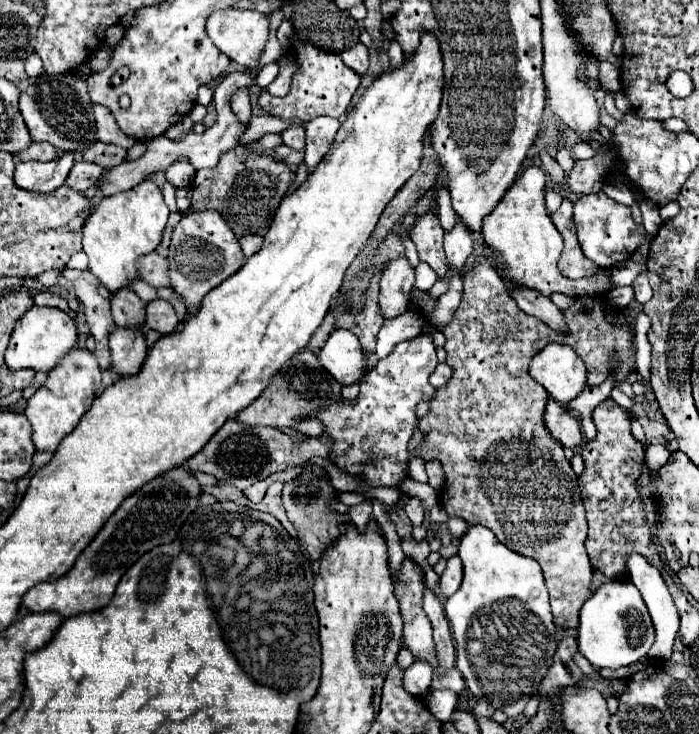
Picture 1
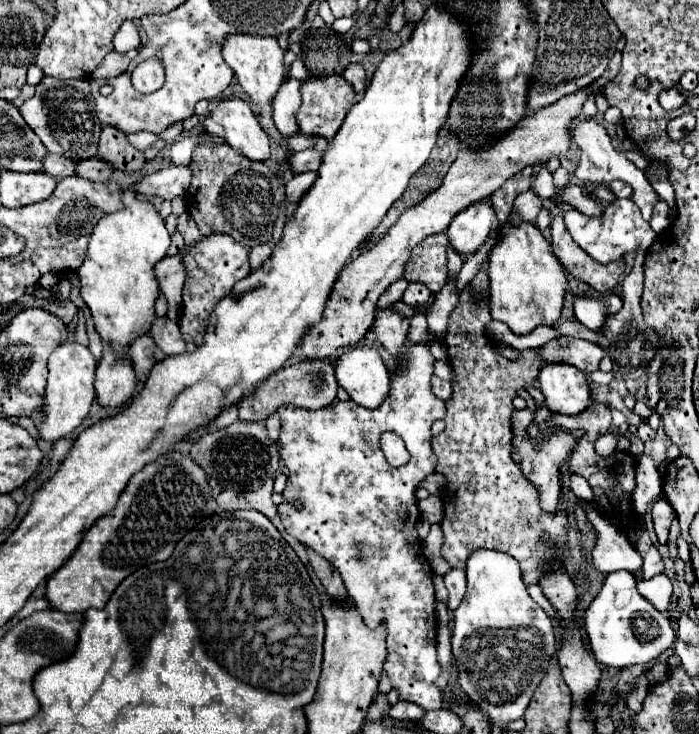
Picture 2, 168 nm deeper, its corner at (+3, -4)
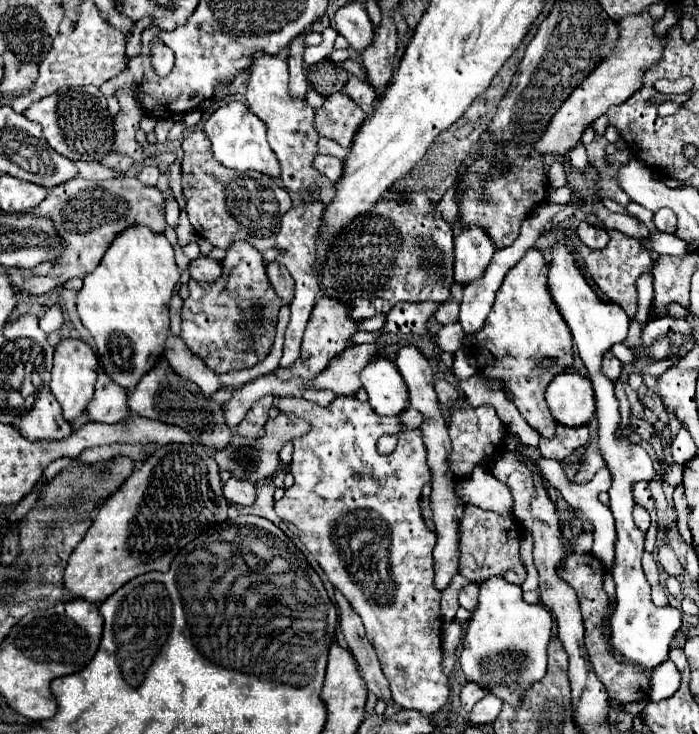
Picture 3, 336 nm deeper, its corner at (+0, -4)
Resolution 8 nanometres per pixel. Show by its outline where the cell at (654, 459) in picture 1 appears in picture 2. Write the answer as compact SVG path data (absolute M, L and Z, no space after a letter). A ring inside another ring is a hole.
M642 455L638 459L638 467L636 467L636 489L632 493L634 513L644 517L652 499L660 497L660 495L662 495L662 481L658 475L658 469L650 457Z

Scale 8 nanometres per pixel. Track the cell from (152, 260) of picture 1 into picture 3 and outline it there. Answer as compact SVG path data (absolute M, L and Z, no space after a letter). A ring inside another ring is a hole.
M199 257L189 263L189 275L195 281L215 281L221 275L221 265L215 259L209 257Z

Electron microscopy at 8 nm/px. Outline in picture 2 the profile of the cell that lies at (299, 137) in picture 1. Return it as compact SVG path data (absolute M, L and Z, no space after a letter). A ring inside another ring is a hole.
M286 79L282 87L278 89L274 97L274 123L282 135L292 137L298 133L298 123L296 123L296 113L302 105L300 99L300 81L298 79Z

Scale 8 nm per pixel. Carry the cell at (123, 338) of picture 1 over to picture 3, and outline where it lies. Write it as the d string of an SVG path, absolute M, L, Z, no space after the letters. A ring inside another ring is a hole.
M101 369L95 385L95 397L87 405L87 415L99 423L119 423L129 417L127 399L129 391L111 381L111 377Z

